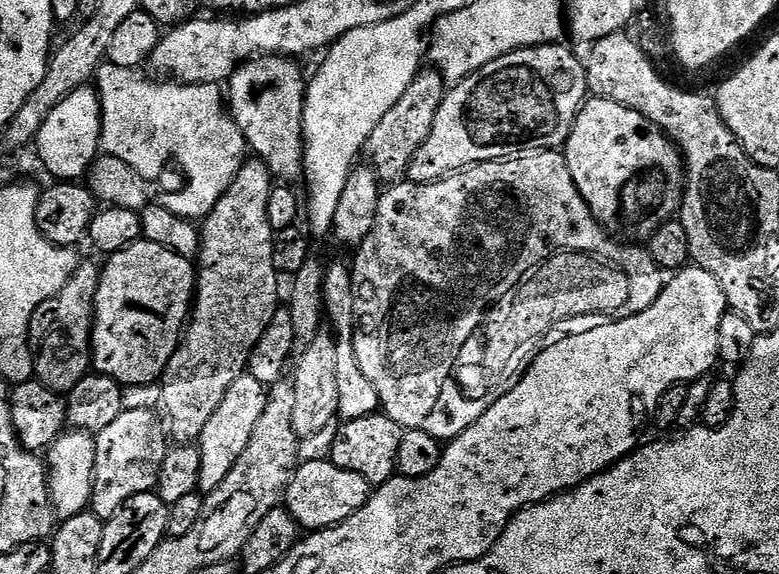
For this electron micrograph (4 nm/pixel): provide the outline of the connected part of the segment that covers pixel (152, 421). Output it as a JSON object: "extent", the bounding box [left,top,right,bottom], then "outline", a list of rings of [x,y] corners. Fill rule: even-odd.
{"extent":[90,408,170,522],"outline":[[[131,408],[120,412],[118,418],[106,426],[106,430],[97,432],[94,436],[96,454],[90,510],[105,522],[118,514],[118,510],[130,498],[155,489],[170,447],[161,417],[156,417],[148,408]]]}

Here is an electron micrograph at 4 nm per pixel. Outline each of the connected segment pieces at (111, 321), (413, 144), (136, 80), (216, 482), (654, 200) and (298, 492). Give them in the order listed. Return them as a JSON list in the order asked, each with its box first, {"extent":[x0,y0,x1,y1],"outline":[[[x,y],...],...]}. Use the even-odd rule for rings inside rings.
[{"extent":[92,238,197,386],"outline":[[[143,238],[136,240],[122,250],[111,253],[105,260],[108,261],[103,261],[100,269],[100,281],[98,282],[98,294],[96,295],[96,315],[92,322],[92,362],[95,371],[101,376],[109,376],[111,380],[116,380],[121,386],[129,386],[128,384],[152,384],[155,380],[157,383],[163,377],[170,358],[176,353],[176,348],[180,344],[185,327],[190,319],[194,293],[196,291],[197,269],[189,257],[174,254],[169,248],[163,248]]]},{"extent":[363,67,446,182],"outline":[[[425,67],[410,84],[410,90],[398,98],[398,103],[382,117],[382,122],[374,126],[370,138],[366,142],[363,155],[368,156],[367,163],[384,182],[400,182],[405,179],[414,154],[426,142],[430,130],[434,126],[434,118],[438,114],[438,106],[442,106],[446,91],[446,81],[442,73],[435,67]]]},{"extent":[94,62,246,222],"outline":[[[107,62],[100,65],[100,69],[94,77],[94,88],[99,93],[101,104],[101,136],[100,143],[103,151],[107,155],[114,158],[122,158],[122,162],[126,162],[126,166],[130,166],[144,181],[145,185],[150,189],[151,195],[154,197],[155,203],[159,207],[170,210],[170,214],[180,216],[184,220],[193,222],[203,221],[204,217],[210,214],[210,210],[214,210],[216,203],[222,198],[222,194],[226,194],[226,190],[234,182],[234,178],[238,174],[240,167],[244,165],[246,145],[244,136],[240,133],[240,127],[232,119],[229,109],[226,107],[225,97],[222,95],[221,89],[215,84],[181,84],[179,82],[164,82],[168,84],[159,84],[151,75],[143,76],[140,68],[123,68],[122,66],[114,66]]]},{"extent":[198,374,268,494],"outline":[[[250,374],[239,376],[226,390],[226,398],[222,398],[222,406],[214,410],[213,417],[202,430],[198,441],[200,450],[200,486],[199,491],[207,494],[213,492],[222,482],[226,482],[226,474],[234,470],[234,462],[242,458],[246,446],[250,446],[250,438],[254,434],[254,426],[258,426],[258,418],[262,418],[262,410],[266,410],[268,393],[266,386],[258,382]]]},{"extent":[562,98,686,242],"outline":[[[589,98],[580,108],[568,135],[568,143],[562,151],[568,163],[570,178],[574,178],[574,186],[578,186],[582,198],[596,215],[597,222],[609,233],[625,232],[633,236],[628,237],[633,241],[647,242],[663,224],[679,213],[686,187],[686,165],[682,153],[659,128],[649,128],[642,114],[613,100]]]},{"extent":[283,459,374,530],"outline":[[[331,459],[308,460],[299,465],[292,473],[292,481],[284,491],[283,507],[296,519],[297,525],[304,530],[332,528],[336,524],[346,522],[372,496],[374,485],[366,482],[362,474],[354,474],[350,470],[342,470],[332,464]]]}]

